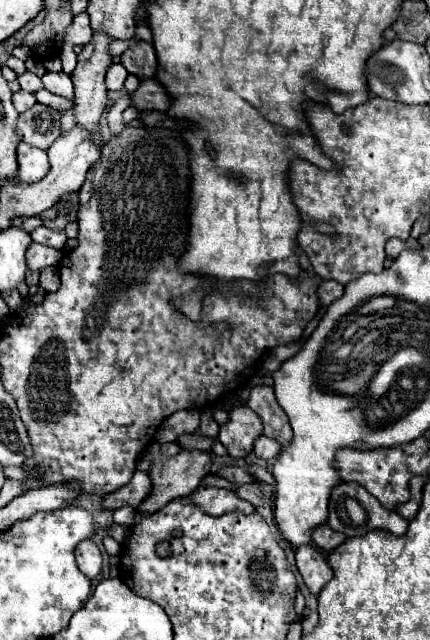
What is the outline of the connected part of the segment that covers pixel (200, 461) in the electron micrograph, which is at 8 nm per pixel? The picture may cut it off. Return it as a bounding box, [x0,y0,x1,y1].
[138,441,212,514]

